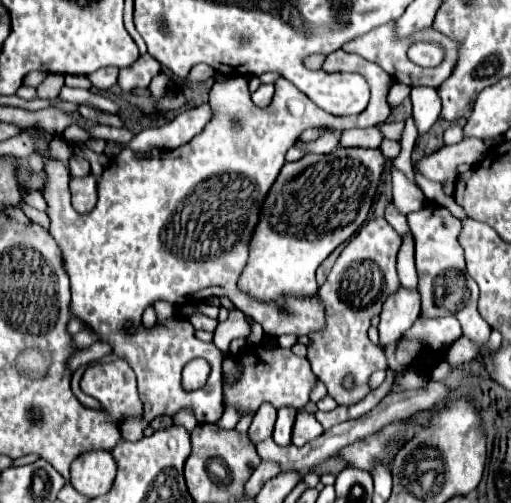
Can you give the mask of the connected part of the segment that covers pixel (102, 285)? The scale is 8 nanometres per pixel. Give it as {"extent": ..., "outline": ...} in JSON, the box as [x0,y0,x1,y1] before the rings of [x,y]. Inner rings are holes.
{"extent":[41,51,391,441],"outline":[[[335,51],[327,55],[323,63],[323,71],[351,71],[359,73],[367,79],[371,87],[369,107],[359,115],[335,117],[319,109],[309,97],[285,81],[283,77],[275,83],[275,97],[267,109],[253,107],[248,91],[248,83],[244,76],[229,77],[223,83],[215,83],[209,93],[209,103],[215,109],[215,117],[211,123],[189,143],[173,149],[173,151],[157,151],[153,155],[135,155],[131,149],[123,149],[121,157],[113,157],[103,175],[97,181],[97,205],[91,213],[81,215],[71,209],[69,191],[67,191],[67,165],[59,159],[49,157],[45,163],[45,185],[41,189],[47,201],[49,215],[49,233],[57,241],[63,255],[63,269],[71,279],[71,313],[79,317],[101,343],[111,345],[111,355],[103,357],[103,361],[127,359],[131,369],[137,375],[137,391],[143,403],[143,415],[125,417],[119,425],[119,433],[123,441],[139,441],[143,439],[143,429],[157,415],[175,415],[183,407],[191,407],[199,423],[217,423],[223,415],[223,385],[221,385],[221,361],[223,353],[213,345],[195,337],[195,329],[185,317],[171,317],[163,323],[155,323],[151,329],[143,327],[141,315],[143,309],[153,305],[157,299],[169,301],[173,305],[185,305],[207,300],[211,296],[227,296],[235,307],[243,309],[249,317],[253,317],[269,337],[279,337],[285,333],[309,335],[323,327],[323,309],[317,295],[305,297],[287,297],[287,303],[257,303],[241,293],[237,287],[237,277],[241,275],[247,263],[247,243],[257,225],[257,217],[269,191],[269,185],[277,179],[281,165],[285,163],[287,149],[299,139],[299,135],[309,127],[333,127],[333,129],[351,129],[351,127],[373,127],[377,123],[387,121],[391,107],[387,105],[387,87],[389,73],[385,73],[379,65],[345,51]],[[233,117],[241,121],[241,127],[235,127]],[[195,357],[205,357],[211,365],[211,375],[199,391],[183,391],[181,387],[181,369],[187,361]]]}

